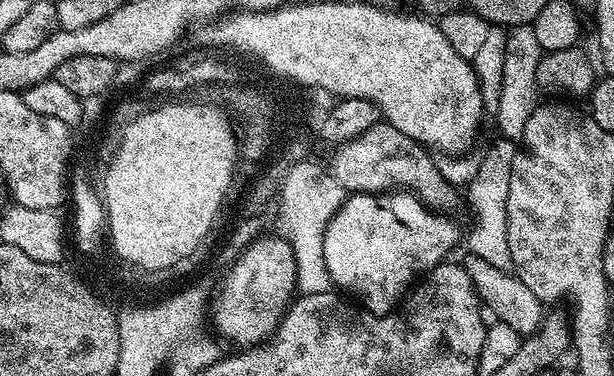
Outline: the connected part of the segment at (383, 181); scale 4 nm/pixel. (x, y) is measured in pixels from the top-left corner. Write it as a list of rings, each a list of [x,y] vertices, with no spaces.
[[[376,122],[362,135],[339,144],[335,149],[337,150],[334,153],[332,165],[330,164],[330,172],[347,193],[385,193],[397,187],[414,194],[424,205],[434,211],[446,211],[448,210],[446,208],[456,201],[457,190],[442,177],[435,160],[424,152],[421,146],[409,140],[406,135],[403,135],[393,125],[389,125],[388,122]]]

